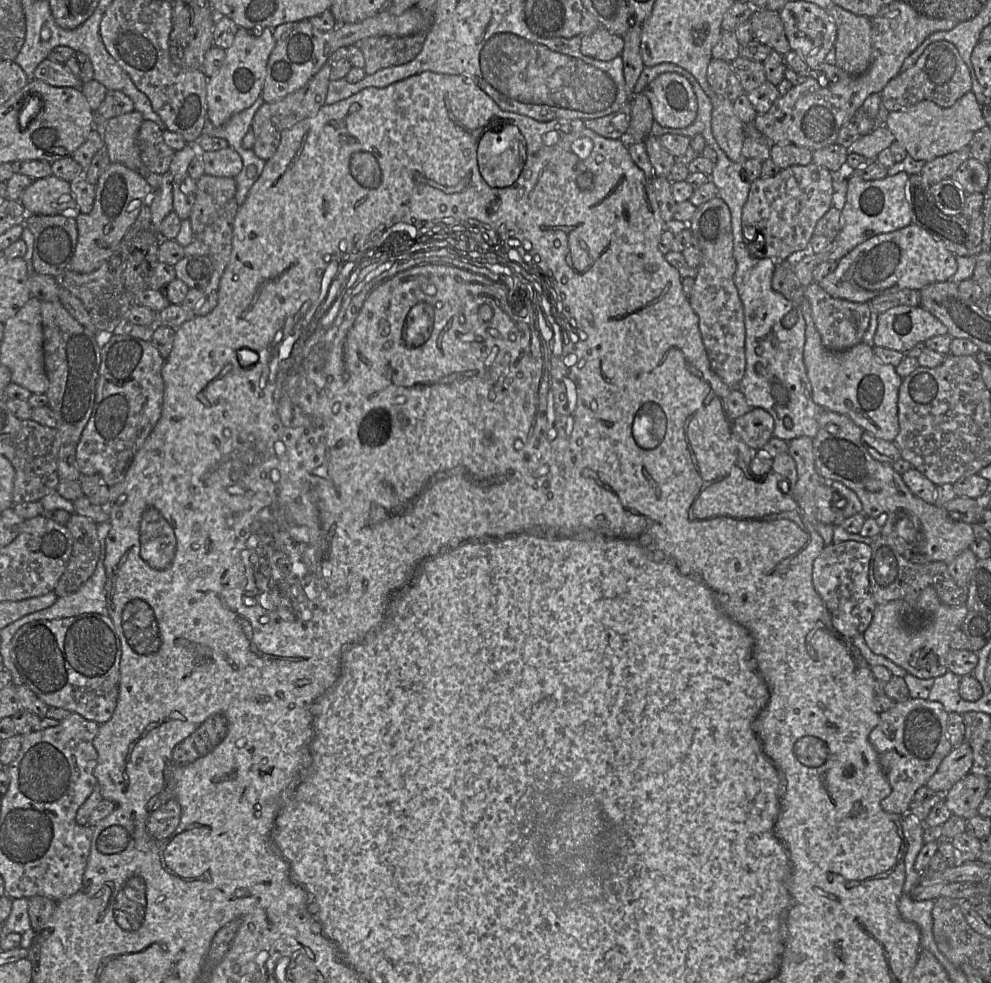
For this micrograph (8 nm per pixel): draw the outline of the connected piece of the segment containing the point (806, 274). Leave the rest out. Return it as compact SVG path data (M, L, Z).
M899 172L883 179L867 181L857 175L847 180L845 204L841 210L842 228L830 245L820 253L806 250L795 257L793 271L803 287L813 282L813 271L826 261L839 261L860 243L882 233L893 232L910 224L911 208L906 198L906 186L909 174Z

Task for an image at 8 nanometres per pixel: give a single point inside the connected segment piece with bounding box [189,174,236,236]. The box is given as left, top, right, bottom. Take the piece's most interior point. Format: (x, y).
(212, 193)

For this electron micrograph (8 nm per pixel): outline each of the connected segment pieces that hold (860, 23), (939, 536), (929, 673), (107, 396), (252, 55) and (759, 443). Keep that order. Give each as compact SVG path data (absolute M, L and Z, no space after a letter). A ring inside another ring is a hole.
M836 5L824 10L836 25L835 65L853 76L863 74L872 55L871 19Z
M820 410L818 415L818 431L812 438L815 467L823 481L838 481L855 492L862 505L862 514L866 518L878 519L883 526L880 536L892 539L897 551L913 563L925 564L935 561L950 563L959 553L970 547L974 541L972 525L953 520L944 507L928 504L915 496L903 482L901 475L893 470L891 464L875 460L863 447L861 436L864 430L849 417Z
M928 586L920 592L914 606L902 600L876 604L872 620L862 635L873 653L884 656L917 678L935 679L948 671L946 656L951 649L951 637L961 628L967 613L966 605L948 606L940 601L936 590ZM913 610L924 615L926 622L918 630L909 631L903 625L904 617Z
M120 331L103 336L95 402L76 447L76 463L81 474L97 476L108 487L124 478L134 456L160 419L164 361L151 341Z
M239 28L232 45L225 50L226 56L219 70L207 80L206 102L207 118L216 127L225 124L234 114L251 107L261 95L266 78L266 67L269 56L275 47L275 39L271 28L259 30L259 36L254 36L245 28Z
M753 408L733 422L740 439L753 451L762 450L773 437L774 420L762 408Z

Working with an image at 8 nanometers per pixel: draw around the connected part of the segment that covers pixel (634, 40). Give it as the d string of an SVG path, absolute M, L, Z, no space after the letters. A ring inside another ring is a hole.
M641 25L631 27L622 38L624 46L620 56L622 57L623 74L629 101L633 96L635 84L645 66L640 54Z

